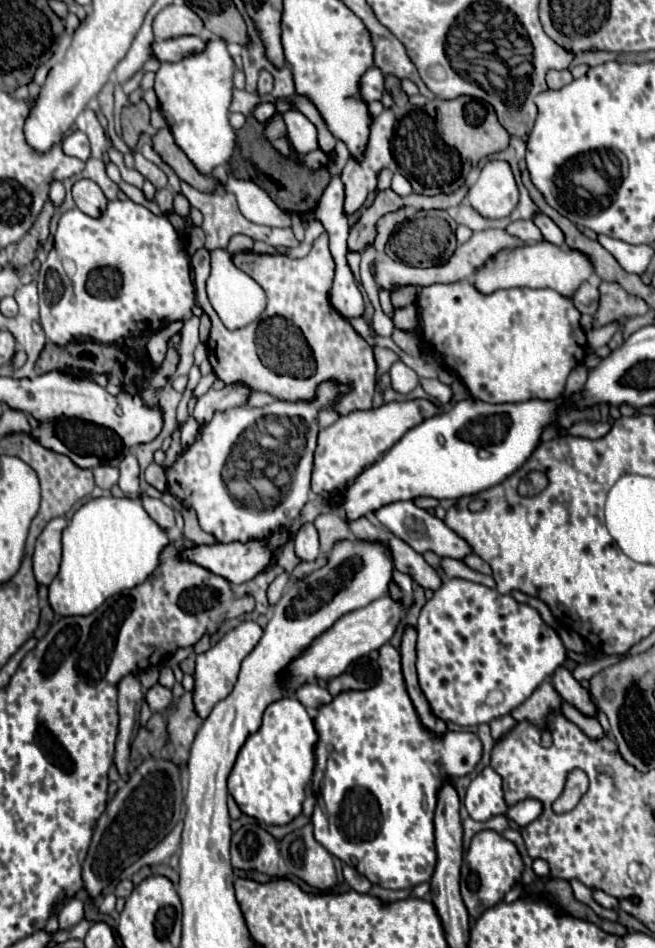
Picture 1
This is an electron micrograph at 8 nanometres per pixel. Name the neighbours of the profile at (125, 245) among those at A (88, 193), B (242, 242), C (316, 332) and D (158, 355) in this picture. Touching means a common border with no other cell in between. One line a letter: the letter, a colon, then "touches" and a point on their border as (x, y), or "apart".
A: touches (91, 215)
B: apart
C: touches (192, 279)
D: touches (166, 325)

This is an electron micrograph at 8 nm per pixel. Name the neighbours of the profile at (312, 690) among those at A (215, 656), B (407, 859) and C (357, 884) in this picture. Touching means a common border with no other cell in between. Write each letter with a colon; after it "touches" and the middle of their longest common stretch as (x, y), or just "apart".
A: apart
B: touches (325, 704)
C: apart

